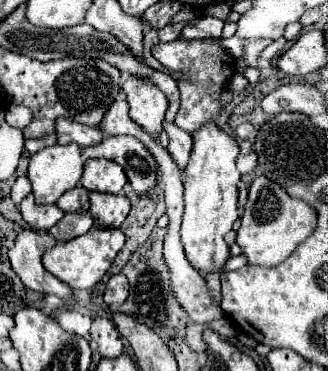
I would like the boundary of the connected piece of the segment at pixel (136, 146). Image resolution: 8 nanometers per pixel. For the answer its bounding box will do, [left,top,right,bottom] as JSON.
[82,136,156,192]

